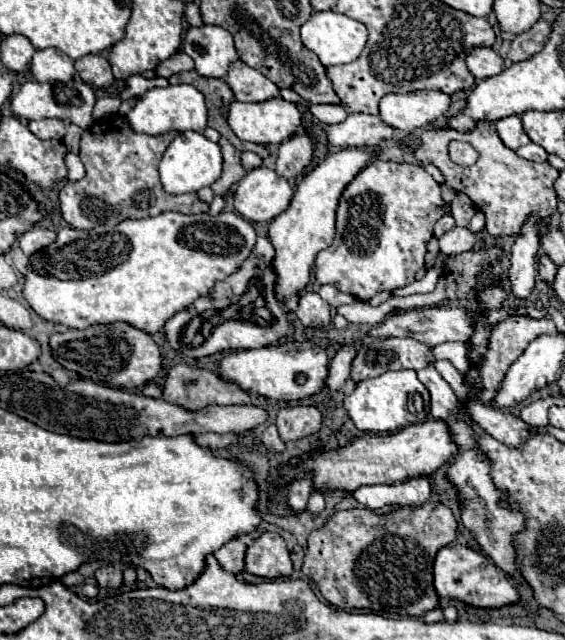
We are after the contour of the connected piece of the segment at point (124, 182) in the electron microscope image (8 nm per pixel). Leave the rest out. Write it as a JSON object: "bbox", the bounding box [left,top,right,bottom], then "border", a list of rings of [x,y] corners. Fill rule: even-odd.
{"bbox":[59,114,209,230],"border":[[[119,114],[105,116],[95,120],[81,136],[79,158],[87,170],[85,178],[71,182],[67,180],[59,192],[61,214],[67,224],[75,230],[91,230],[97,224],[115,226],[127,218],[147,218],[157,216],[165,210],[181,212],[181,214],[199,214],[207,212],[209,204],[203,202],[197,192],[193,194],[165,194],[157,164],[167,150],[169,142],[175,138],[175,130],[169,134],[149,136],[149,134],[133,134],[129,130],[129,122]]]}

